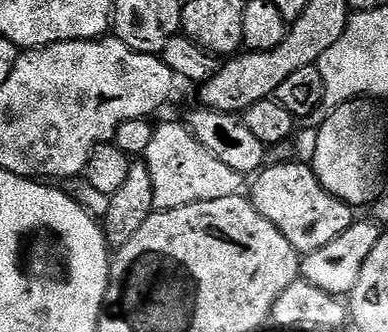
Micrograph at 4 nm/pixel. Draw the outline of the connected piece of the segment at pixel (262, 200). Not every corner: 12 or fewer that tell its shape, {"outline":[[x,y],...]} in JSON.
{"outline":[[307,163],[265,167],[258,214],[301,254],[354,223]]}

